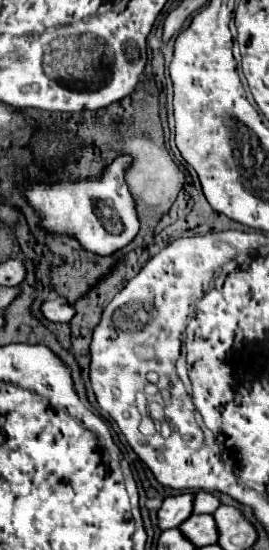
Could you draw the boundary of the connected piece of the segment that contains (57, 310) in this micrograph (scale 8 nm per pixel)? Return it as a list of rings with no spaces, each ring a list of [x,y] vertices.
[[[55,297],[55,299],[45,301],[41,311],[49,321],[59,321],[59,323],[69,323],[71,317],[75,317],[75,307],[63,297]]]

